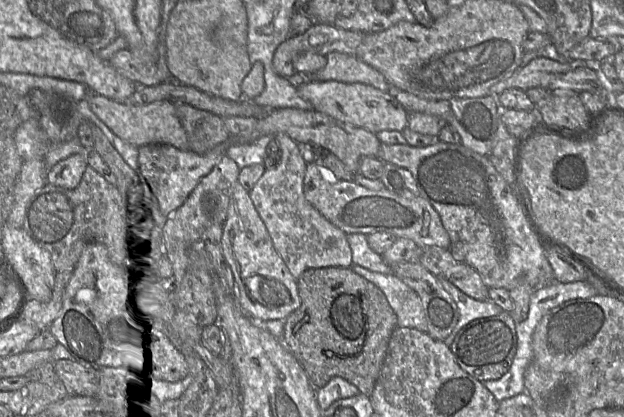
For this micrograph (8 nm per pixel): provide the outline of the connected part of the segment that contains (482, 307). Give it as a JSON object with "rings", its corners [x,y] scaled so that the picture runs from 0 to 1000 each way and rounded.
{"rings":[[[702,664],[710,691],[721,705],[736,743],[736,767],[721,806],[713,813],[713,823],[721,832],[729,803],[739,794],[753,772],[777,763],[796,758],[806,748],[806,741],[787,719],[763,719],[739,695],[712,664]]]}

